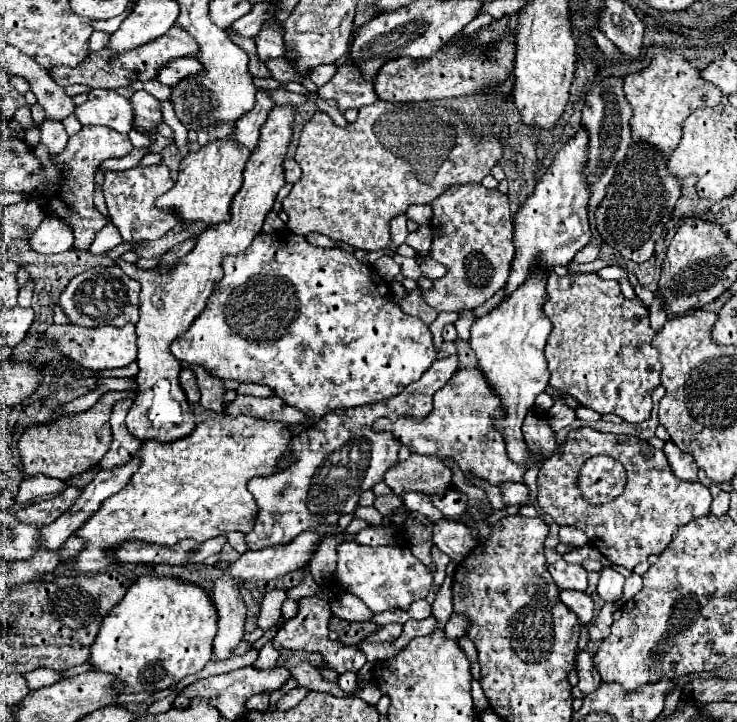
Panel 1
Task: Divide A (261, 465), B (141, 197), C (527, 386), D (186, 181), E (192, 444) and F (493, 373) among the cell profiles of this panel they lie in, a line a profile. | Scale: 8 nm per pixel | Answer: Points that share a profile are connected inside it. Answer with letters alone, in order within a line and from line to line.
A E
B
C F
D

